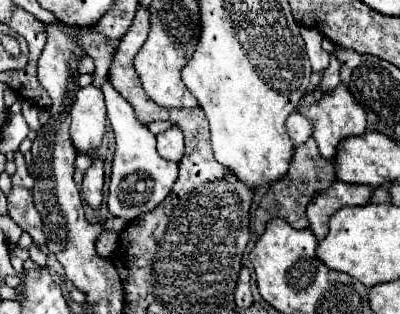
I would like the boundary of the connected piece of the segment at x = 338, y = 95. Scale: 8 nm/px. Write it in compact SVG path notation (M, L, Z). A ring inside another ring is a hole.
M340 84L336 90L326 92L326 94L320 94L318 90L314 90L310 94L306 94L306 98L300 100L298 112L312 122L312 136L318 144L318 150L320 150L322 158L334 160L336 150L338 150L342 140L346 140L348 136L362 136L362 132L366 132L366 112L354 100L354 96L350 96L350 92L344 84Z

